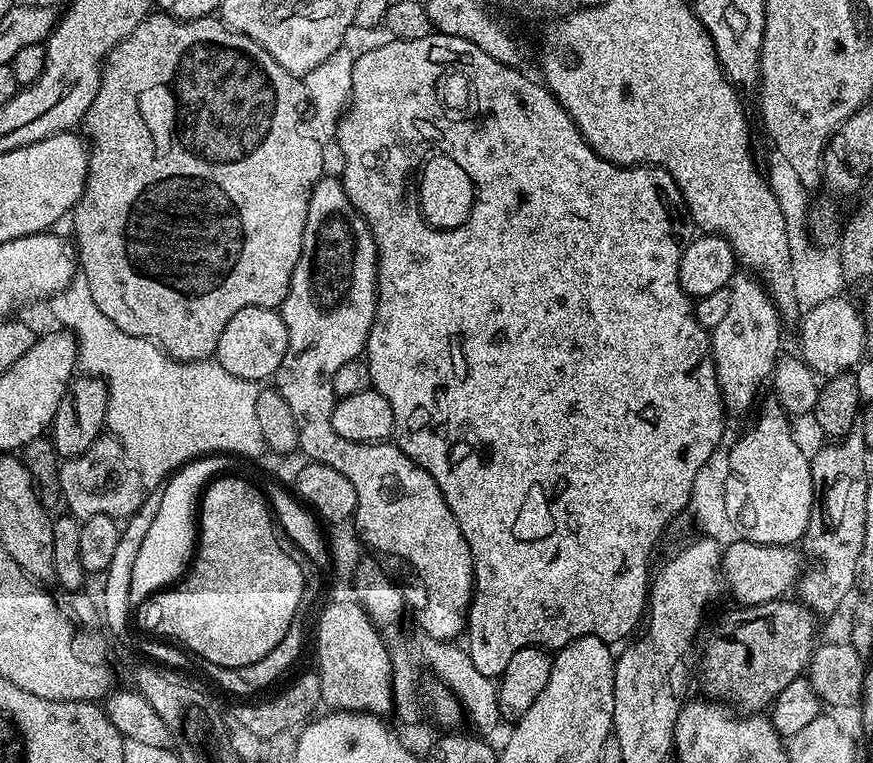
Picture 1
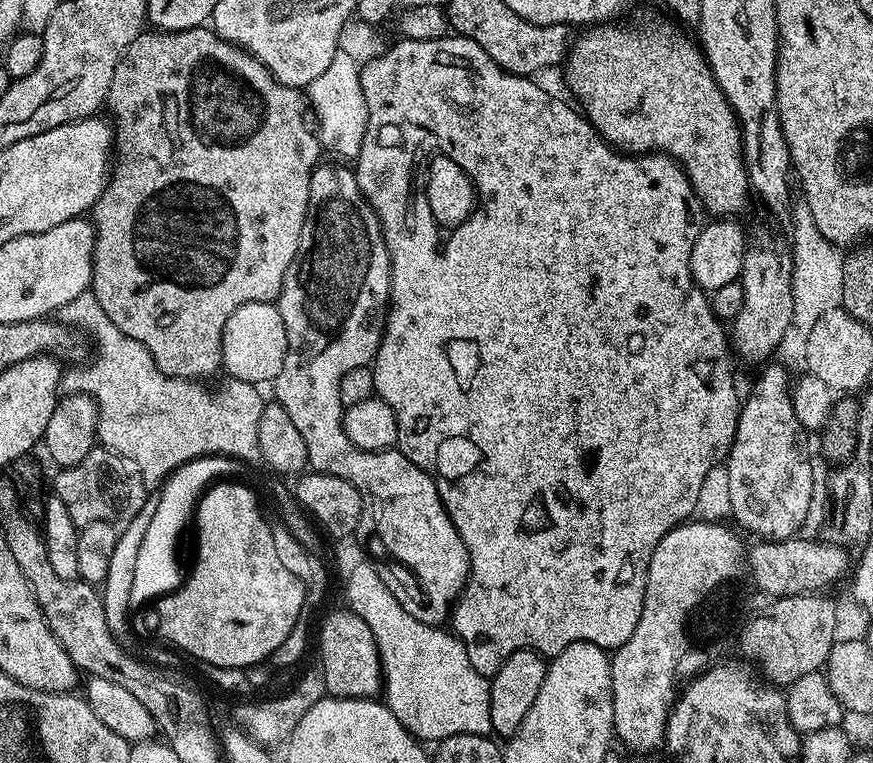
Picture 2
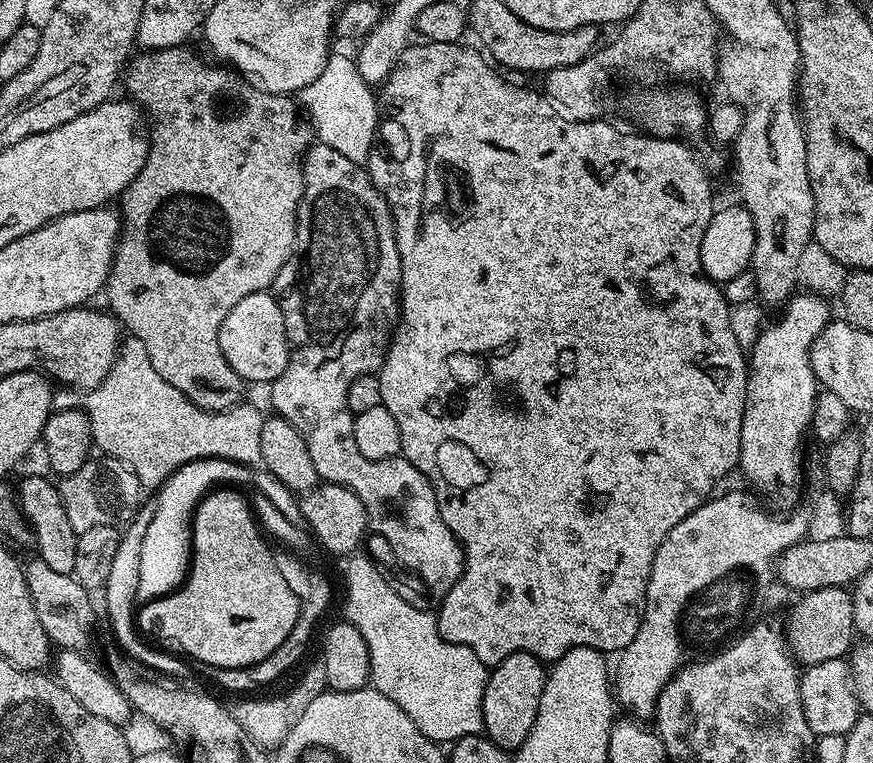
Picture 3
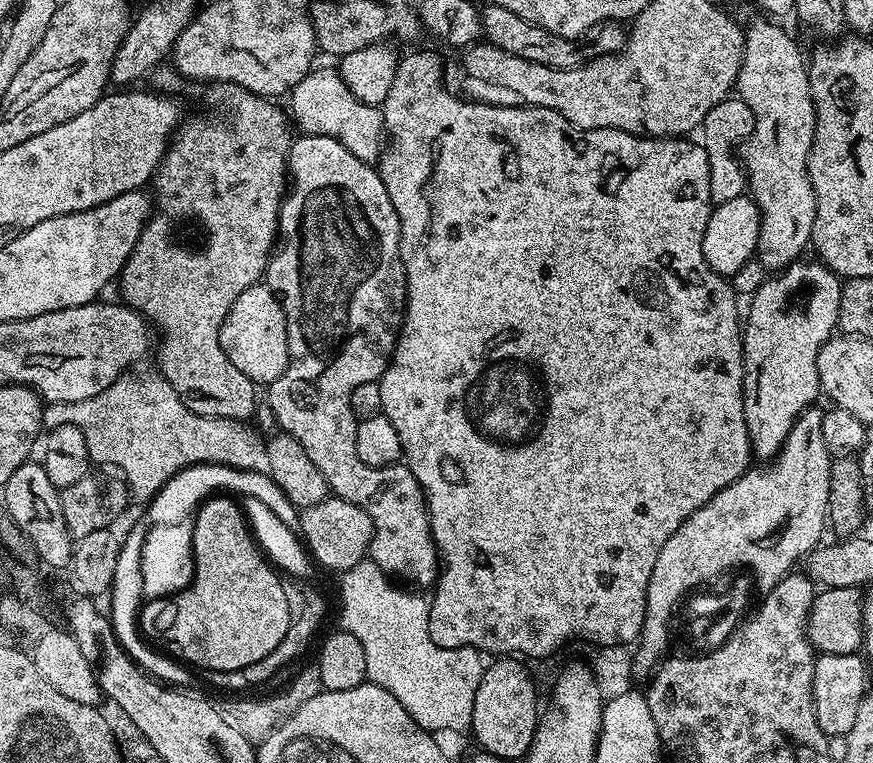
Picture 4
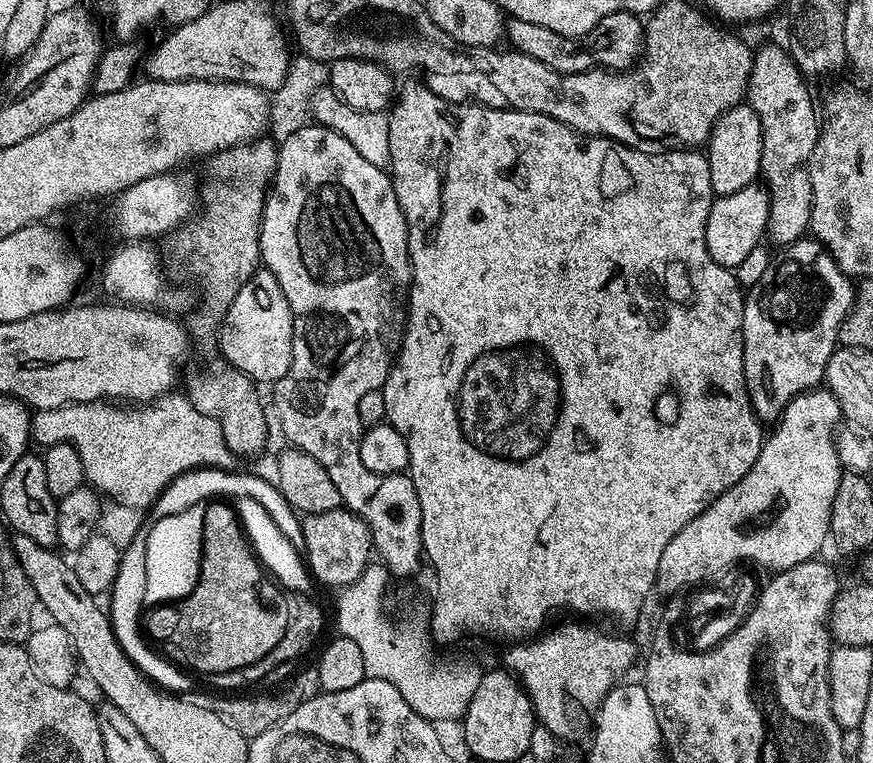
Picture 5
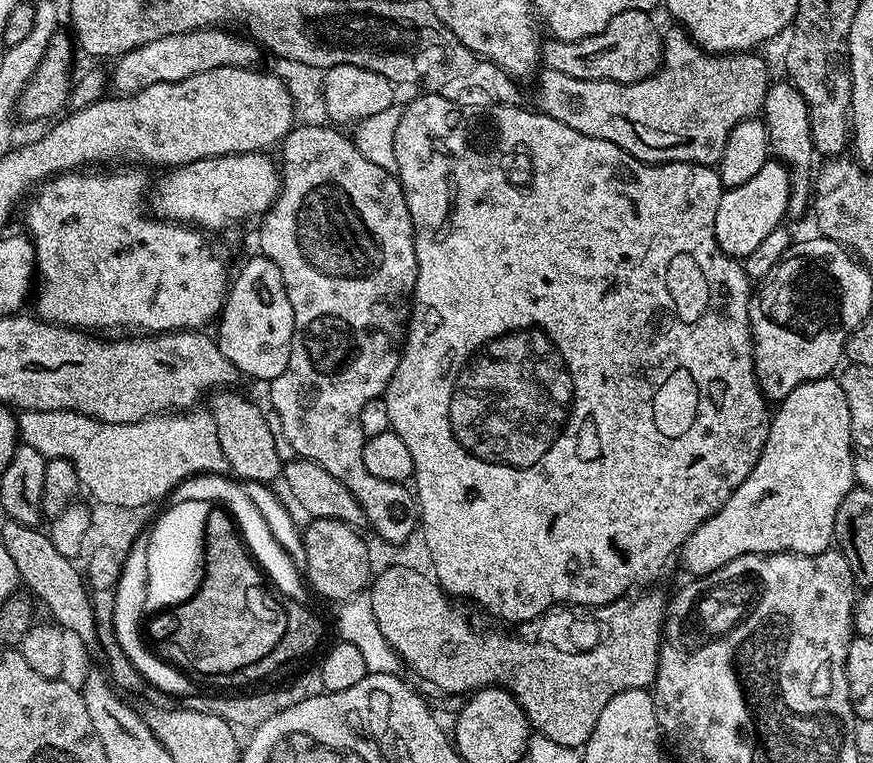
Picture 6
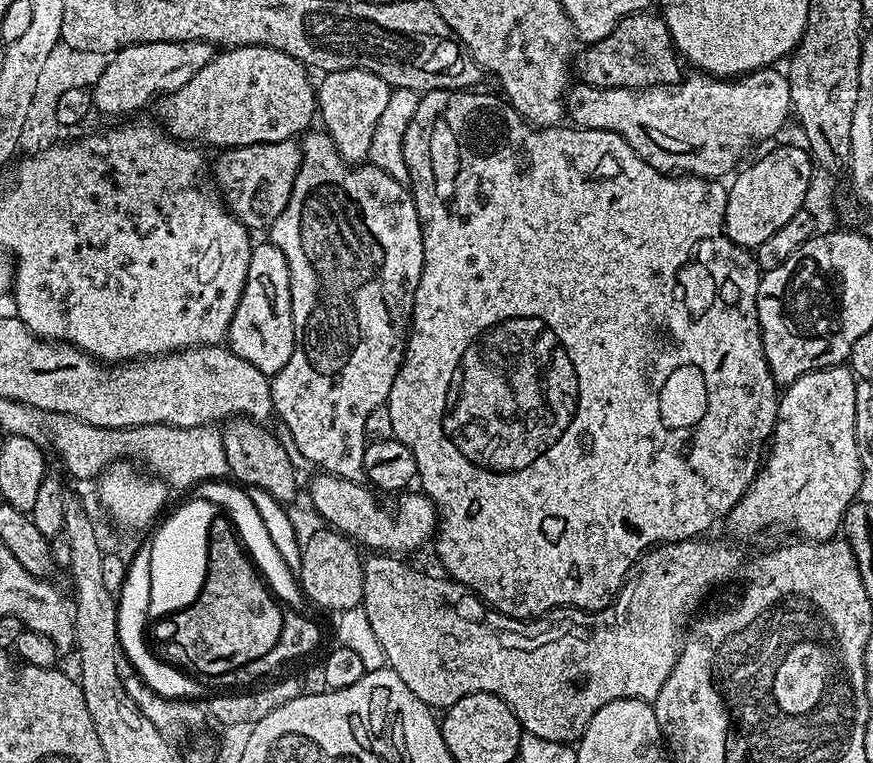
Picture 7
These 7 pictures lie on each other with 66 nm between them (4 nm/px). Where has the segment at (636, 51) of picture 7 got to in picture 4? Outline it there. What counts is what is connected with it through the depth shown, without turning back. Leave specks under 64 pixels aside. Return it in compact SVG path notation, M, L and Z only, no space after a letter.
M491 3L483 9L480 27L483 39L496 48L506 50L506 54L514 54L518 58L526 58L531 64L541 64L551 68L577 68L579 64L599 56L622 52L626 39L625 25L619 20L603 20L598 26L590 26L590 30L579 39L571 40L565 36L550 34L542 30L542 26L534 26L526 22L526 18L518 18L518 14Z

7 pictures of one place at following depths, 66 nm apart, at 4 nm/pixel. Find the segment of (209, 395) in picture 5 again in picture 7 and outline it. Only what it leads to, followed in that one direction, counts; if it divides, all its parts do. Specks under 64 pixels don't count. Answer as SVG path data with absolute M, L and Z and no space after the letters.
M245 416L235 417L223 425L222 435L228 471L233 481L248 488L261 488L274 499L287 502L296 496L296 468L292 465L293 453L287 447L284 449L280 445L279 438L264 428L267 427L263 423L247 420Z

